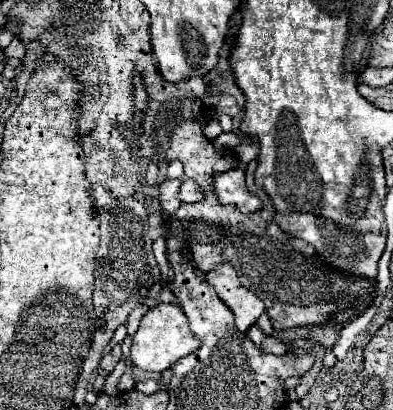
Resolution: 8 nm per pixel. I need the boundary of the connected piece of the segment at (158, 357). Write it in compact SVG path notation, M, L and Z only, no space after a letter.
M161 303L157 307L149 309L145 313L145 317L141 319L141 325L139 325L137 333L133 335L131 359L133 359L133 365L143 369L143 371L161 373L161 371L169 369L181 357L191 355L193 351L197 351L199 345L201 345L201 341L191 333L187 317L181 311L181 307L177 303Z

